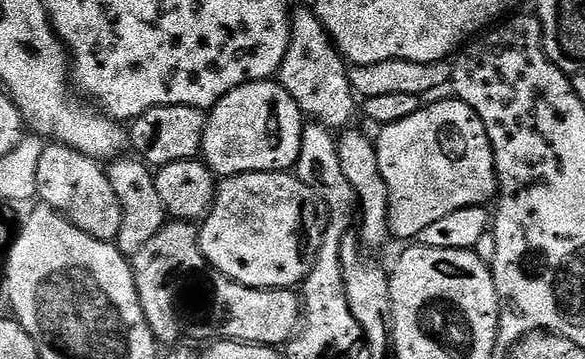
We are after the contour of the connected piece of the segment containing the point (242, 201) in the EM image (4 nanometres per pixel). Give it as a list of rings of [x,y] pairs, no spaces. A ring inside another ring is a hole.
[[[294,172],[239,173],[218,182],[211,211],[198,226],[199,247],[206,264],[231,281],[254,289],[295,289],[309,275],[326,230],[327,217],[318,195],[309,191]]]

